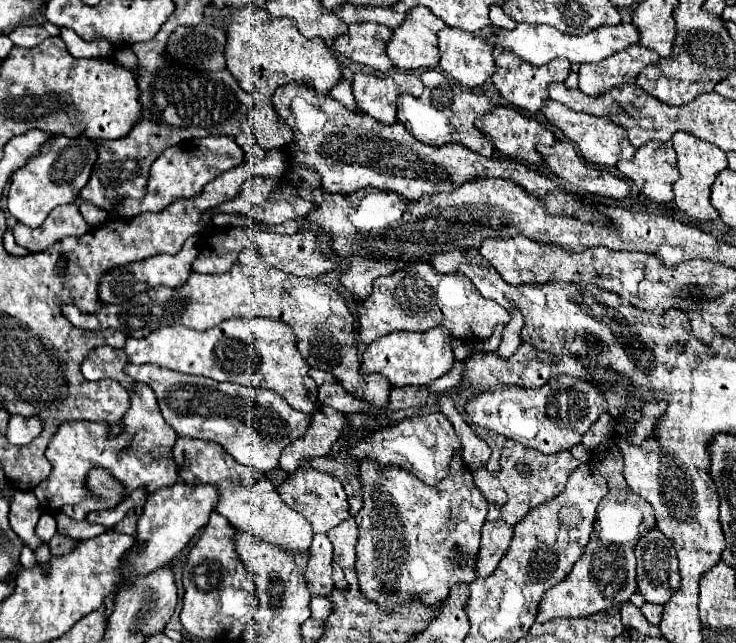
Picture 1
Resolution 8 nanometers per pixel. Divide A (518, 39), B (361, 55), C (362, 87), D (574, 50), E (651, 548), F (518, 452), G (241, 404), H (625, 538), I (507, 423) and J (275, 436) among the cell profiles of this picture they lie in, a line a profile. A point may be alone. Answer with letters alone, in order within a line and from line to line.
A D
B
C
E
F
G J
H
I

